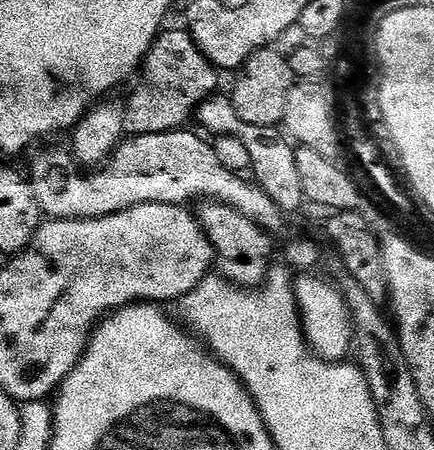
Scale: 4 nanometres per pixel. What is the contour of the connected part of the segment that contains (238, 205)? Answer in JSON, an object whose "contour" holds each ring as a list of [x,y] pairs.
{"contour":[[[188,131],[127,137],[121,140],[119,146],[116,147],[111,160],[107,161],[99,170],[92,170],[87,174],[81,171],[67,151],[59,152],[56,148],[48,148],[45,152],[38,153],[32,160],[30,183],[41,213],[45,217],[58,220],[97,220],[103,216],[118,214],[122,210],[133,208],[139,204],[184,206],[189,203],[187,200],[196,200],[195,202],[205,200],[217,204],[229,204],[231,208],[238,210],[238,214],[246,214],[246,218],[250,218],[250,222],[254,222],[269,234],[277,234],[276,232],[282,231],[286,214],[272,201],[270,194],[263,192],[259,184],[245,178],[241,173],[226,170],[226,166],[222,166],[222,162],[218,162],[218,154],[214,154],[212,144],[209,141],[204,141],[203,135],[195,136],[194,133]]]}

